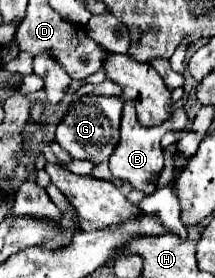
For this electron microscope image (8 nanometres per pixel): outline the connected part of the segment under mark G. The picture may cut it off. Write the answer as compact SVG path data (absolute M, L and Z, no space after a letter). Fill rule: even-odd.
M95 95L81 97L79 101L71 103L63 121L57 125L55 141L73 159L81 159L81 161L85 159L85 161L99 165L111 157L113 149L119 143L121 111L123 111L123 101L119 101L119 97L95 97Z

